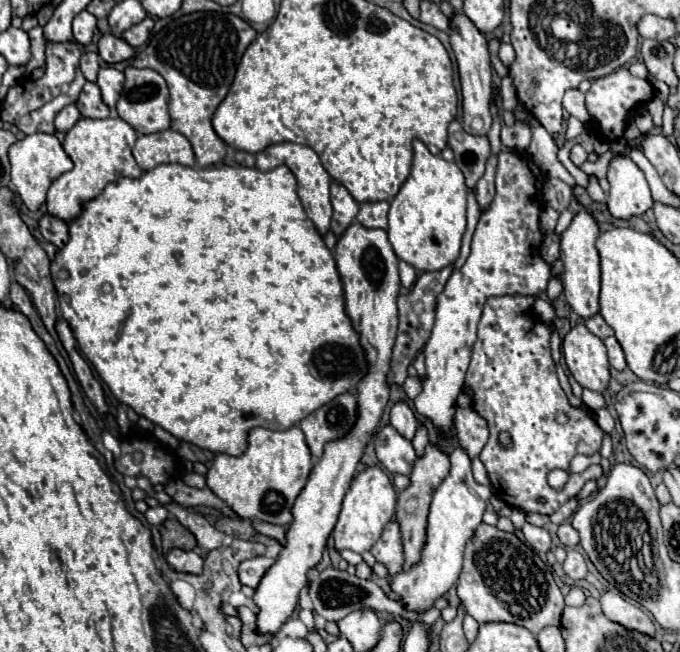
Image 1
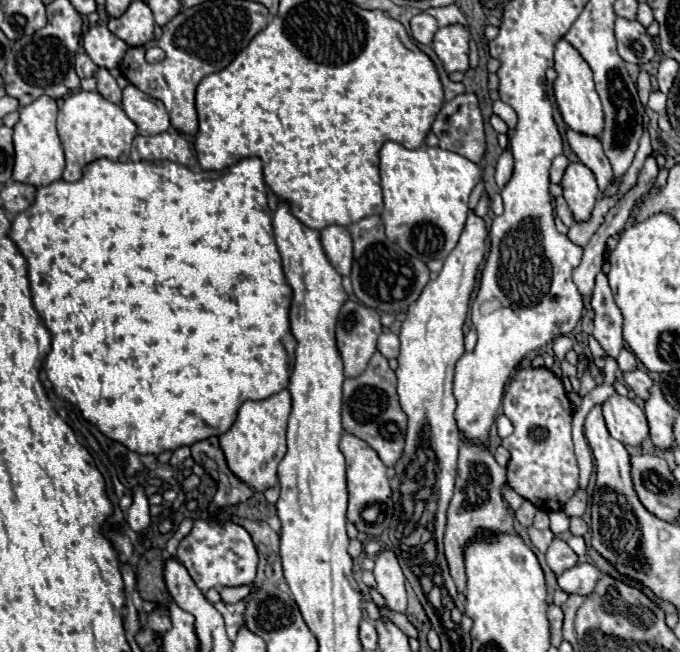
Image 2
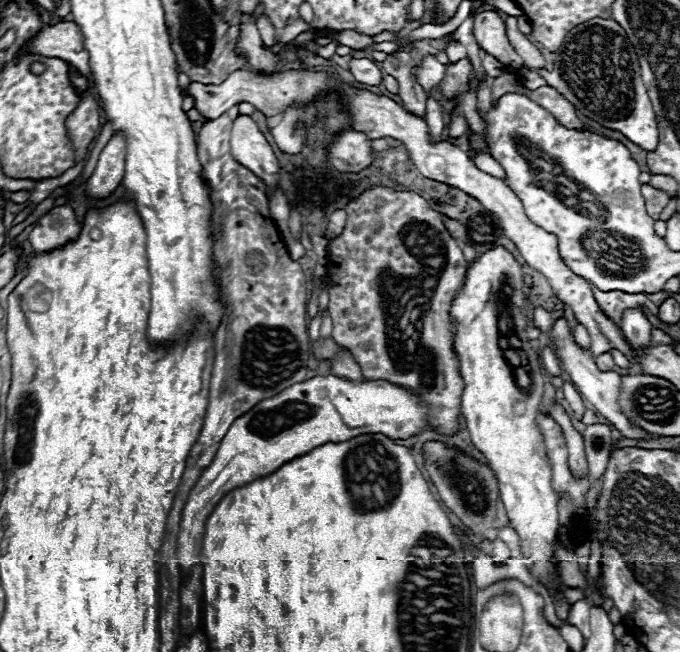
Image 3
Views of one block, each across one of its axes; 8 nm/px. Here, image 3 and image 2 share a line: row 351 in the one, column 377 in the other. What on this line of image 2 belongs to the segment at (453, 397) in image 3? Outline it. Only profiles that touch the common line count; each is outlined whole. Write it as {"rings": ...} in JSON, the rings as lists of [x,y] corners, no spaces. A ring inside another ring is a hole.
{"rings":[[[376,352],[368,362],[366,370],[356,378],[344,380],[344,402],[342,402],[342,426],[346,432],[368,442],[386,466],[394,466],[404,448],[406,416],[400,408],[396,394],[396,374],[388,366],[388,360]]]}

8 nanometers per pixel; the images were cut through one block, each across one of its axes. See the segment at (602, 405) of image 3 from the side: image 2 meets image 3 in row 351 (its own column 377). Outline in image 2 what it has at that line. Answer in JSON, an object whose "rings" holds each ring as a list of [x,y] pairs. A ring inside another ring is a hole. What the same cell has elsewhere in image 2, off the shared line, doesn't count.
{"rings":[[[382,550],[376,556],[374,576],[378,582],[376,590],[384,596],[388,608],[394,612],[406,614],[406,588],[404,588],[406,578],[404,578],[398,558],[392,550]]]}

